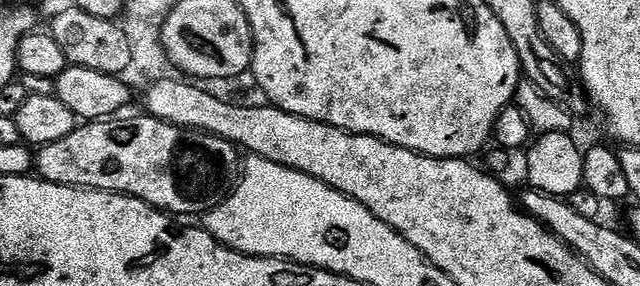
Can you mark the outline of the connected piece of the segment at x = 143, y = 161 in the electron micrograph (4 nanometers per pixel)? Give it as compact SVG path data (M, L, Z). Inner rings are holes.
M149 114L141 115L131 120L107 118L101 122L86 122L75 127L68 138L41 145L36 152L37 175L48 182L69 188L94 188L97 192L120 192L123 196L134 196L158 211L175 217L202 218L224 203L234 191L240 176L240 152L236 145L219 136L199 132L197 128L181 128Z

